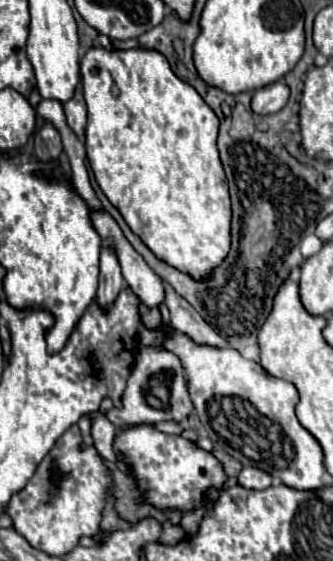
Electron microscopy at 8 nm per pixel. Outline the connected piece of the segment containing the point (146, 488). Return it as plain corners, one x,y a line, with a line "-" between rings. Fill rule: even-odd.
136,424
118,432
114,438
114,454
128,466
128,474
142,492
142,502
158,510
180,510
180,514
196,508
212,510
214,500
206,496
208,490
222,490
228,480
224,464
212,452
198,448
196,442
182,436
164,434
150,424

